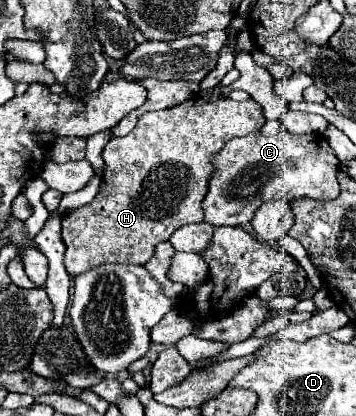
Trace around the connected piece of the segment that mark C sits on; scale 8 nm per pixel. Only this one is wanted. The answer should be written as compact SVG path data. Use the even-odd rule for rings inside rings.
M267 120L258 132L252 132L242 138L232 138L224 144L224 150L216 152L210 158L214 166L214 174L208 184L208 194L202 200L204 222L212 226L244 226L252 220L254 212L262 202L268 200L296 200L296 198L312 198L312 200L334 200L338 196L338 180L336 170L340 166L334 150L330 148L324 136L294 136L280 126L280 120Z

